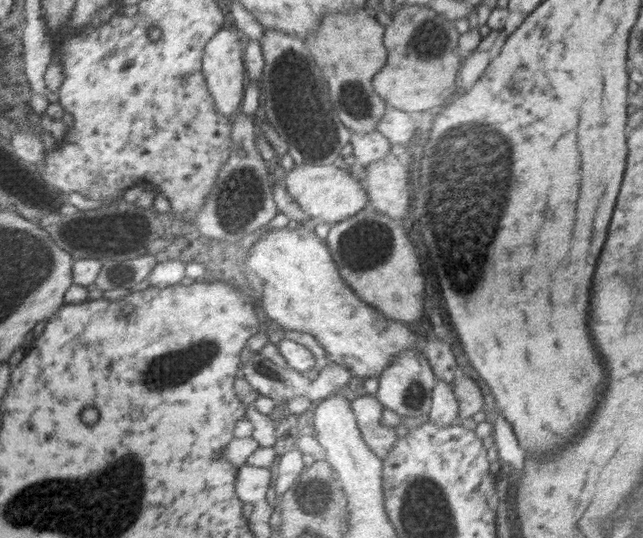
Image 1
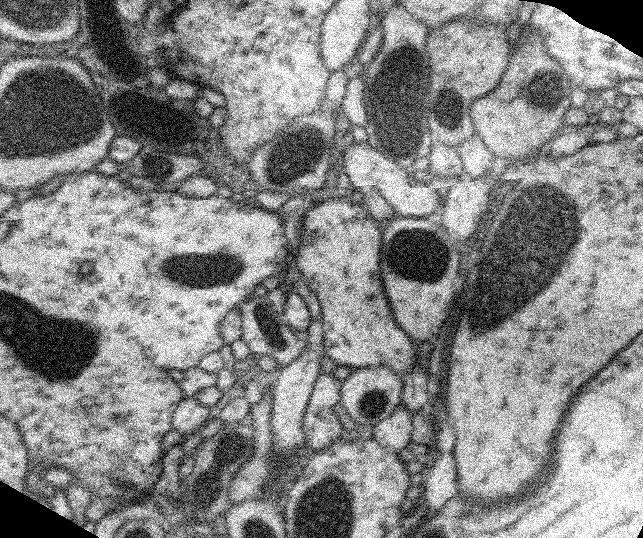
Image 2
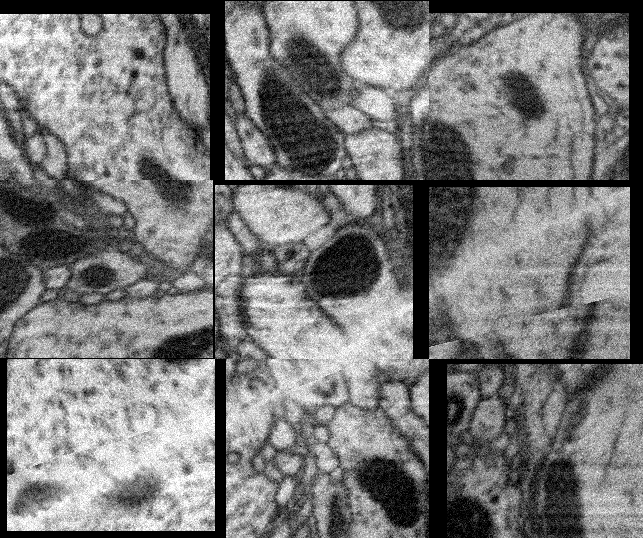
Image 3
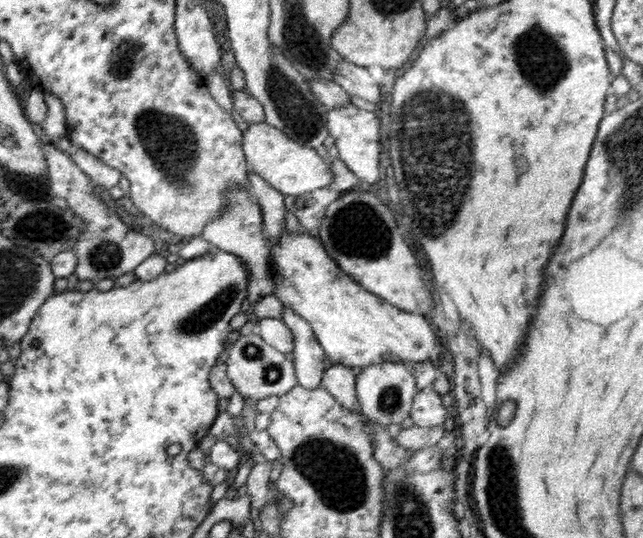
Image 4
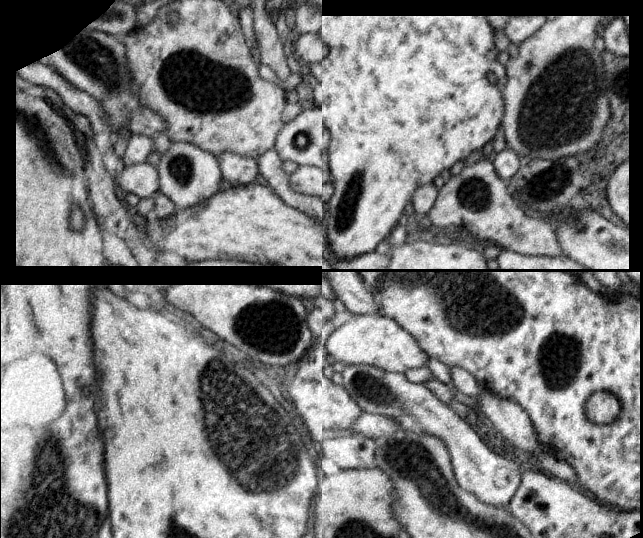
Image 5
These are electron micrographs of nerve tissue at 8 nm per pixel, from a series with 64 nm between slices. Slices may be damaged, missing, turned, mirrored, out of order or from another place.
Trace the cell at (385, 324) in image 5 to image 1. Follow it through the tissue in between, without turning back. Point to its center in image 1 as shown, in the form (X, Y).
(326, 193)

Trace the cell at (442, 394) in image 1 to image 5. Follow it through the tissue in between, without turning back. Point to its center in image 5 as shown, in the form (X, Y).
(141, 179)

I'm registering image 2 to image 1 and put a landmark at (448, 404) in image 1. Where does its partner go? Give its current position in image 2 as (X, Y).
(400, 422)

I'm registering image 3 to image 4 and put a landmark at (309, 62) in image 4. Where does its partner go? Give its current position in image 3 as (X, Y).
(312, 80)

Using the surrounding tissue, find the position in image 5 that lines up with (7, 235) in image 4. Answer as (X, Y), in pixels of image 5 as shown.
(570, 163)

